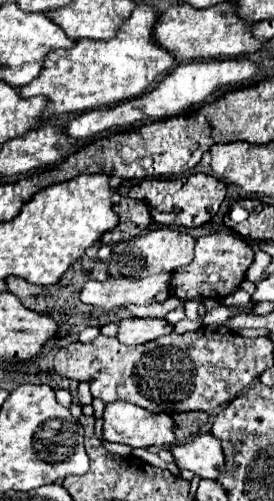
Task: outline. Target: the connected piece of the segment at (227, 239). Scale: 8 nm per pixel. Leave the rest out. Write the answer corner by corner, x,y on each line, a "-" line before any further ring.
210,234
210,236
202,236
196,240
196,248
194,248
194,260
186,266
176,268
176,272
172,272
172,280
170,280
170,294
184,294
184,296
176,296
180,300
204,300
204,298
214,298
220,300
224,296
228,296
230,292
234,292
242,280
244,274
248,270
248,266
254,260
254,250
238,234

